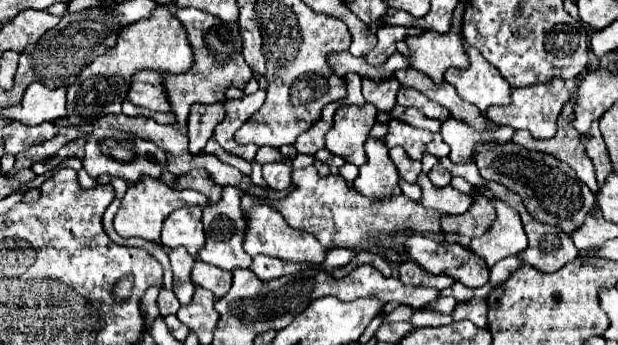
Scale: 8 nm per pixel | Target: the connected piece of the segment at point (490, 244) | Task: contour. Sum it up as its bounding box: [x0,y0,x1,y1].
[470,201,528,267]

